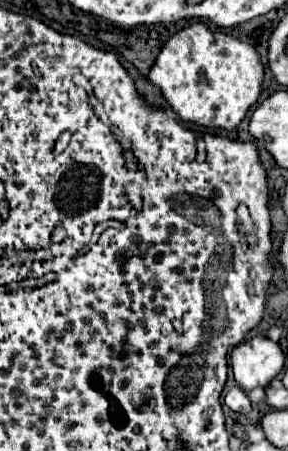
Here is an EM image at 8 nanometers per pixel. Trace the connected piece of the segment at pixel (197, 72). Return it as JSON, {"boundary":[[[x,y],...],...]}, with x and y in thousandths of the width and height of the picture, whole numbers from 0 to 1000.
{"boundary":[[[688,47],[583,86],[583,95],[549,118],[549,131],[528,144],[514,175],[556,197],[576,228],[618,251],[632,268],[660,268],[722,286],[778,286],[799,295],[854,259],[861,242],[896,228],[917,180],[917,149],[875,100],[778,73],[736,73],[708,51]]]}

